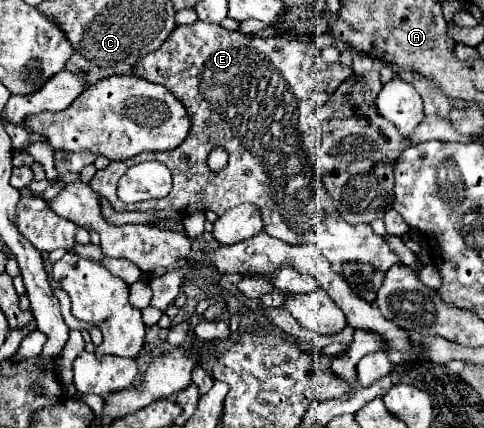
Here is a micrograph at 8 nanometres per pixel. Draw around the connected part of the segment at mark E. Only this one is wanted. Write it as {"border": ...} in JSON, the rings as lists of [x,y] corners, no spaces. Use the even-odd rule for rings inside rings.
{"border":[[[195,22],[193,26],[177,26],[171,36],[163,42],[159,52],[143,56],[139,64],[135,64],[135,76],[145,78],[149,82],[167,86],[169,92],[185,104],[191,116],[191,132],[187,142],[183,142],[175,152],[143,152],[129,160],[111,162],[109,168],[97,170],[89,186],[107,202],[115,212],[125,210],[173,210],[185,216],[195,212],[213,210],[221,216],[225,210],[249,202],[255,204],[263,218],[263,232],[283,240],[287,244],[315,244],[323,256],[331,264],[345,264],[345,262],[361,262],[369,264],[377,270],[387,272],[391,266],[401,264],[399,256],[389,248],[383,236],[377,236],[369,224],[347,224],[335,212],[331,204],[331,194],[323,188],[321,176],[315,172],[315,148],[319,138],[313,136],[313,128],[317,122],[317,108],[321,108],[331,94],[345,82],[351,74],[351,66],[343,64],[327,64],[319,52],[315,42],[299,42],[299,40],[285,40],[285,38],[257,38],[239,32],[229,32],[219,24],[209,22]],[[213,148],[225,148],[229,160],[223,170],[213,172],[207,166],[207,156]],[[155,160],[165,164],[173,176],[173,188],[165,198],[139,202],[139,204],[125,204],[117,198],[117,182],[127,172],[127,168]]]}

